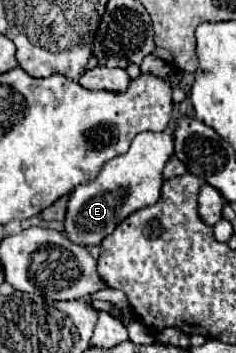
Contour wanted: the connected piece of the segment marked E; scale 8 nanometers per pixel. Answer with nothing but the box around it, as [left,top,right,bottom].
[64,131,174,247]

